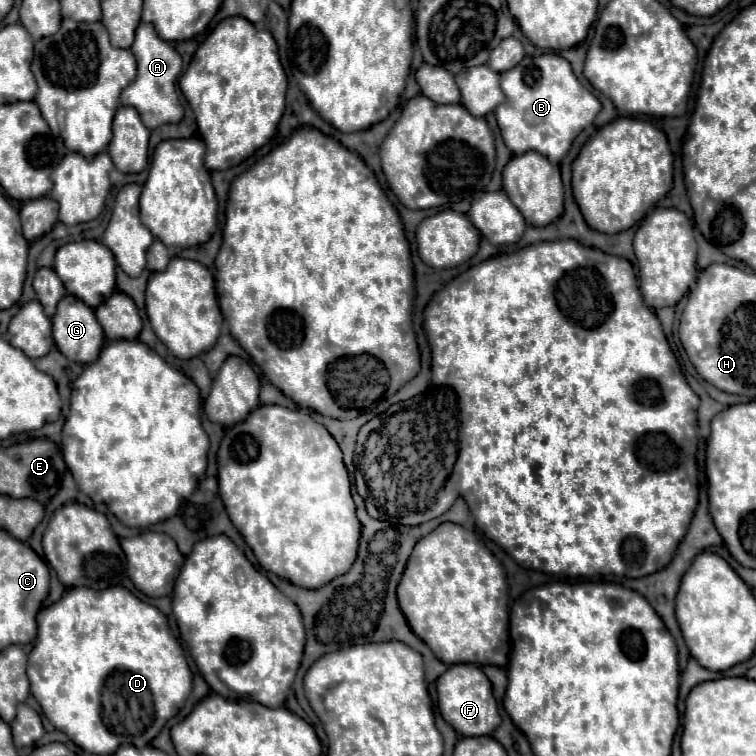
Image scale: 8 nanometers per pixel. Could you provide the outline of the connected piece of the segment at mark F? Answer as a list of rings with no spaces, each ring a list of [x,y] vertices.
[[[453,664],[437,678],[437,704],[443,720],[461,736],[487,736],[501,724],[491,682],[473,664]]]

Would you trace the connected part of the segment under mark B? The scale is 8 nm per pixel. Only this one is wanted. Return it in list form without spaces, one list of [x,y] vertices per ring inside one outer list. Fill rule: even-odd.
[[[555,54],[527,56],[517,68],[501,72],[501,90],[505,102],[497,106],[495,116],[507,148],[513,154],[525,154],[527,150],[541,152],[549,156],[553,164],[561,162],[573,138],[589,126],[601,110],[601,102],[579,84],[571,64]]]

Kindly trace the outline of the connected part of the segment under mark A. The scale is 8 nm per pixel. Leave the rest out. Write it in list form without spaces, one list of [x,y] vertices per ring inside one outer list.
[[[141,22],[135,30],[135,42],[131,46],[131,52],[137,60],[137,78],[127,88],[123,88],[121,104],[137,108],[147,128],[157,128],[165,122],[179,122],[183,118],[183,108],[177,96],[177,78],[181,74],[183,64],[177,50],[157,36],[153,24]]]

